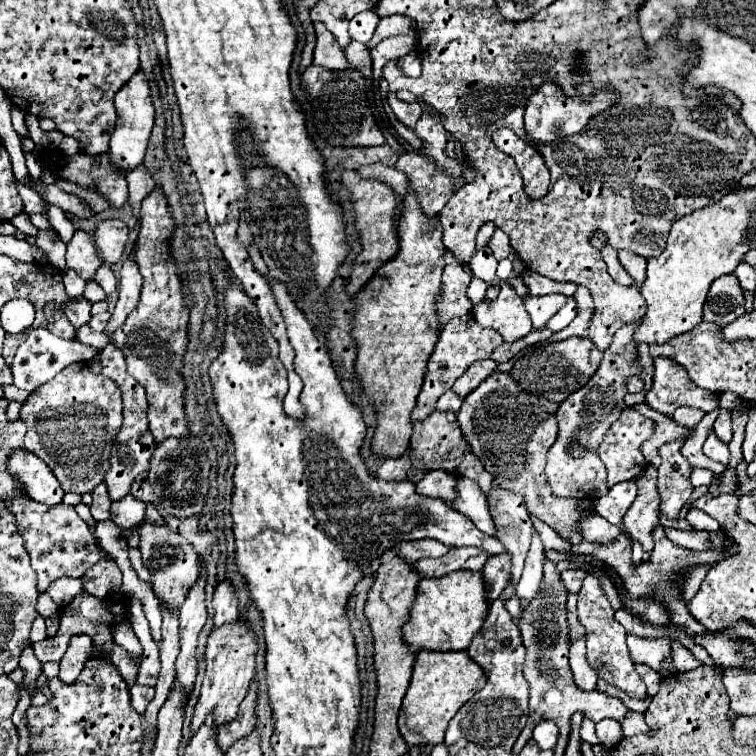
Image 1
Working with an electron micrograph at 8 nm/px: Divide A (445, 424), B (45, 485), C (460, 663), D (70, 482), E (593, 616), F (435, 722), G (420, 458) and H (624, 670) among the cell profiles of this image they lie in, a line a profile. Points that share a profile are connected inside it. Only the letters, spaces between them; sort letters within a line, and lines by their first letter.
A G
B
C F
D
E H

